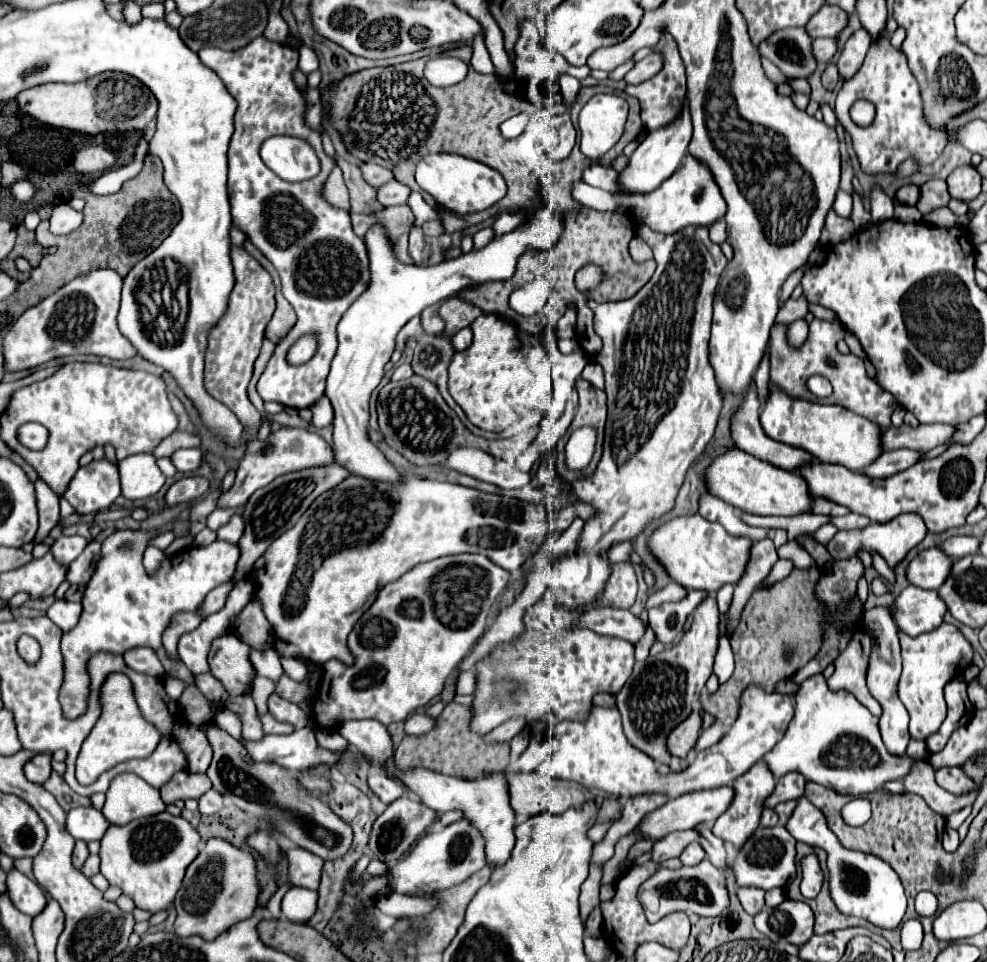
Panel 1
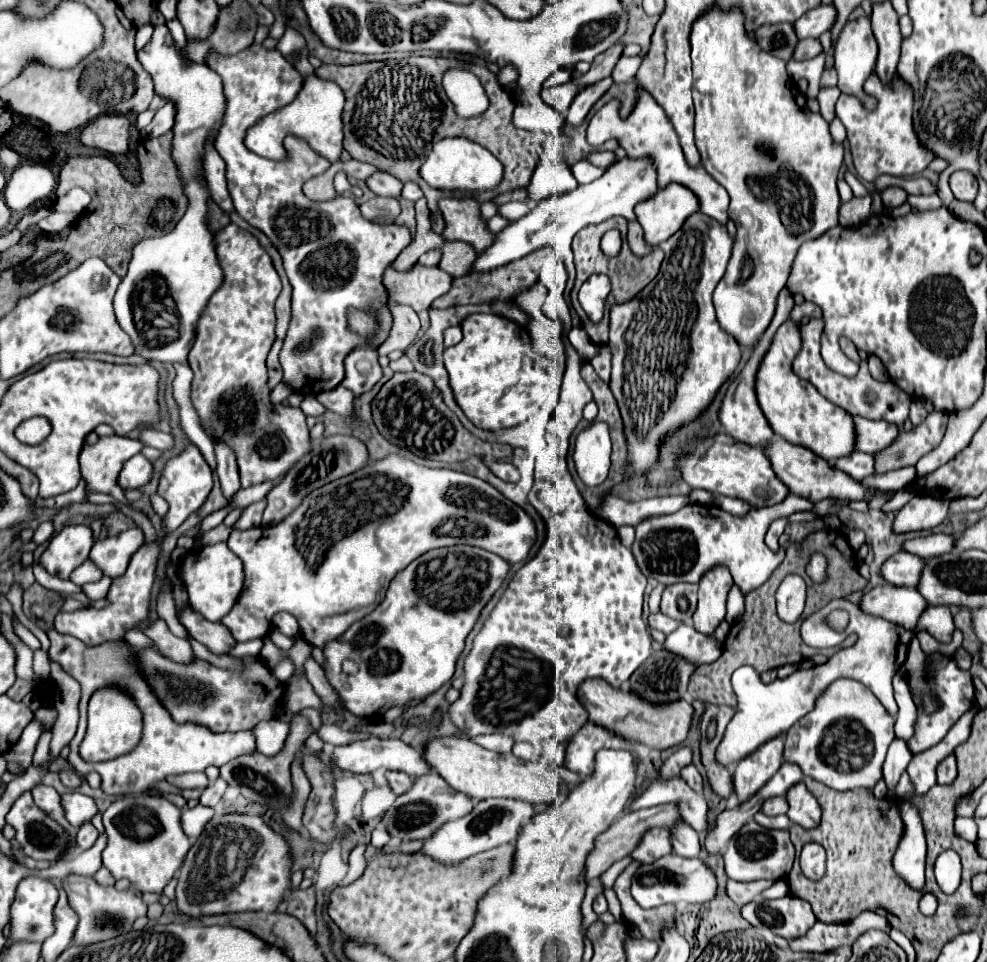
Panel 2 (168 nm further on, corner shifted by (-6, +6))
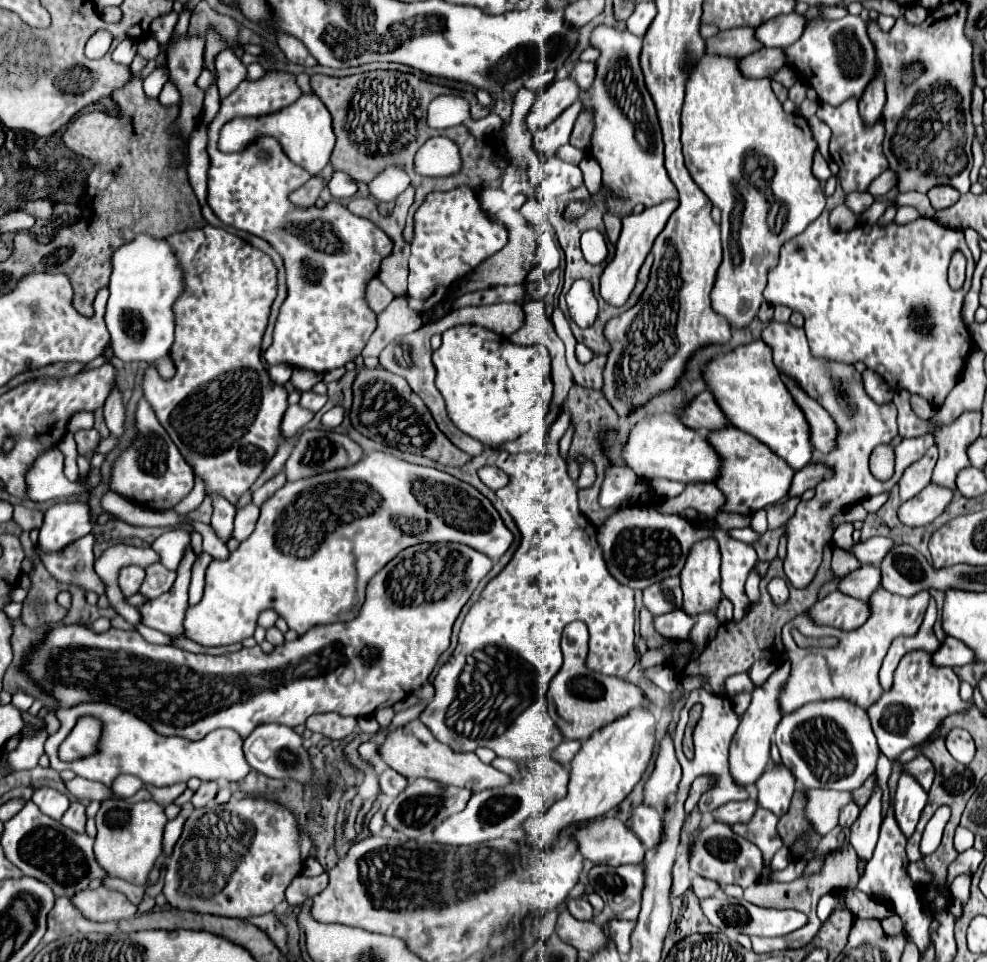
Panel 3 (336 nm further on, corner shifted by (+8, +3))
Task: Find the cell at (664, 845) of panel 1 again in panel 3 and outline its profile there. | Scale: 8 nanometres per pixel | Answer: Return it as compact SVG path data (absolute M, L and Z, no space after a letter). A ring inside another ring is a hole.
M614 817L594 819L578 827L572 839L578 841L582 857L594 865L618 867L624 863L642 863L646 853L640 839Z

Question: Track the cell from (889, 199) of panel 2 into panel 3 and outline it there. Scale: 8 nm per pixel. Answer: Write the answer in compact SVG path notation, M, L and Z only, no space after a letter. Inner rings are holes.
M866 191L864 193L848 193L846 199L844 199L844 205L850 207L856 215L866 211L872 203L874 203L874 197L870 193L866 193Z

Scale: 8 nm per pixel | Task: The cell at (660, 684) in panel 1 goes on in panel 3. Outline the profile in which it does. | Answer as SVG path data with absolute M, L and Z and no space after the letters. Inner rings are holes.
M706 537L690 547L690 555L680 573L684 591L684 611L688 615L698 615L702 611L716 609L720 591L720 551L714 537Z

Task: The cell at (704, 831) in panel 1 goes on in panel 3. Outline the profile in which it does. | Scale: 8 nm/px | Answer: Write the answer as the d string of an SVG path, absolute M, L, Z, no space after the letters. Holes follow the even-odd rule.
M666 735L658 747L654 773L644 787L644 803L662 813L662 809L674 799L680 777L682 777L682 767L674 753L674 741L670 735Z

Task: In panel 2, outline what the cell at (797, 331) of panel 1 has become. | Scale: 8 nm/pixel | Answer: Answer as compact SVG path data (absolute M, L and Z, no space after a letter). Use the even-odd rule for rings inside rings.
M786 320L774 334L772 346L766 352L756 376L756 394L760 408L764 410L764 416L768 418L772 430L784 440L806 446L816 456L822 456L830 462L850 456L856 450L854 418L850 412L844 412L844 408L820 396L820 392L816 392L812 384L792 372L792 360L796 358L796 352L800 352L800 344L800 322Z

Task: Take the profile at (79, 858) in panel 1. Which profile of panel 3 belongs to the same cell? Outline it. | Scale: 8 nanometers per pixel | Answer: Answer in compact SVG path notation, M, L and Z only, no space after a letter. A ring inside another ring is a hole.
M74 801L68 807L66 815L62 815L60 823L66 825L66 827L70 827L70 829L74 829L76 833L84 833L84 825L86 825L86 805L82 805L80 801Z

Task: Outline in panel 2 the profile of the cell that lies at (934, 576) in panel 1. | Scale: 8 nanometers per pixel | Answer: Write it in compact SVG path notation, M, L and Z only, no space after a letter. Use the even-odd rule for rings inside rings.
M898 552L884 562L882 576L894 586L916 586L924 564L926 560L920 560L920 556L912 556L910 552Z

